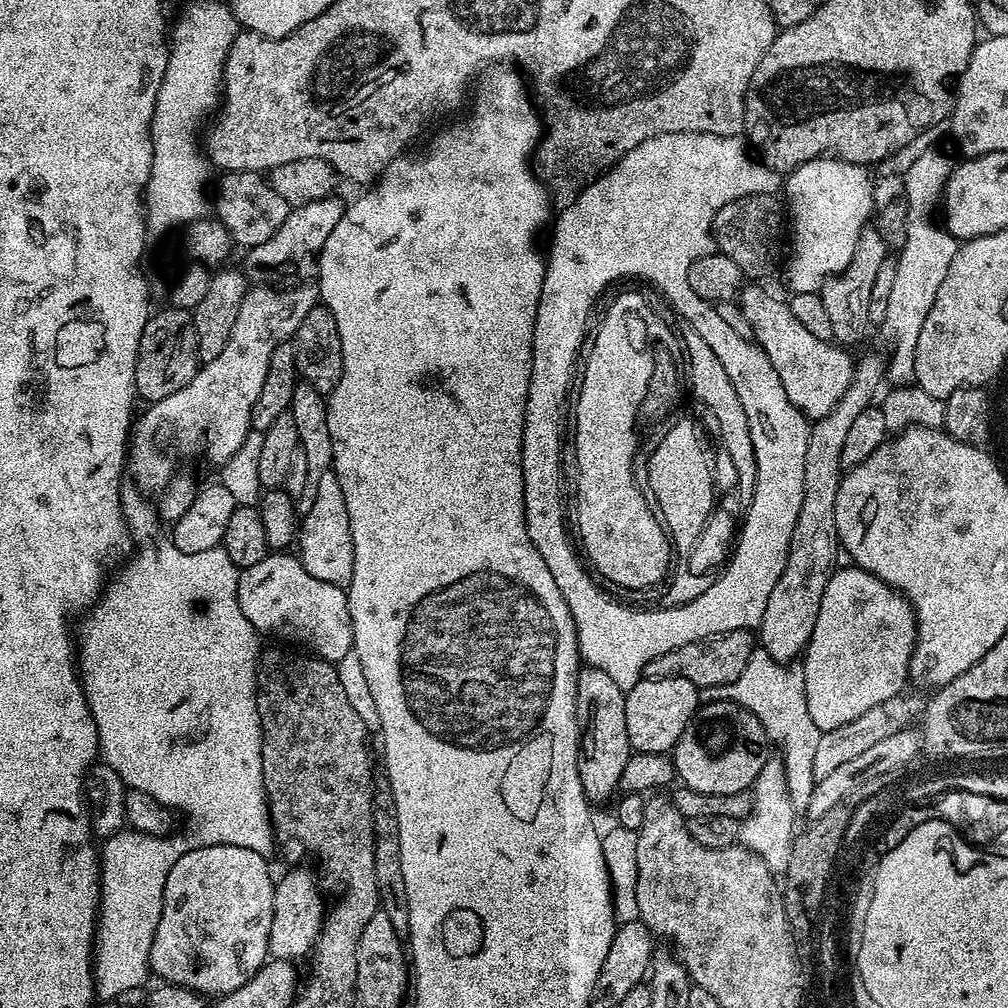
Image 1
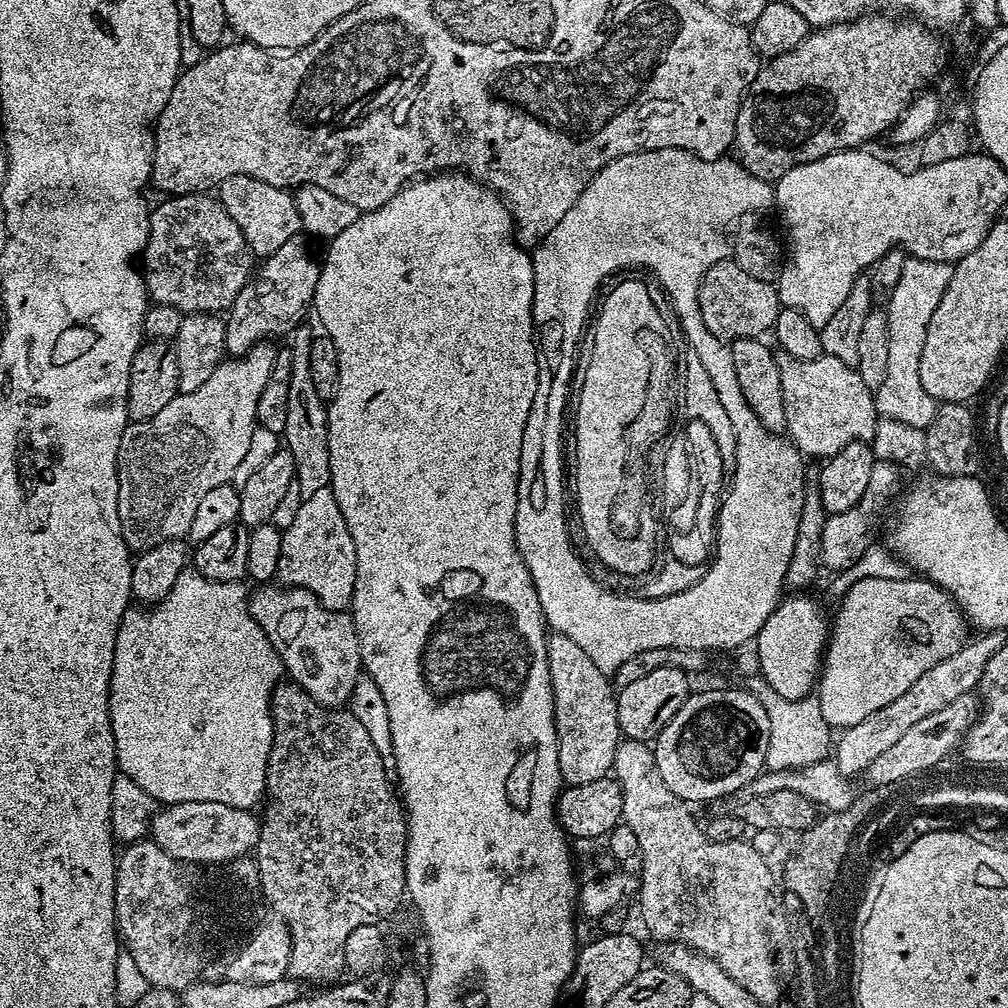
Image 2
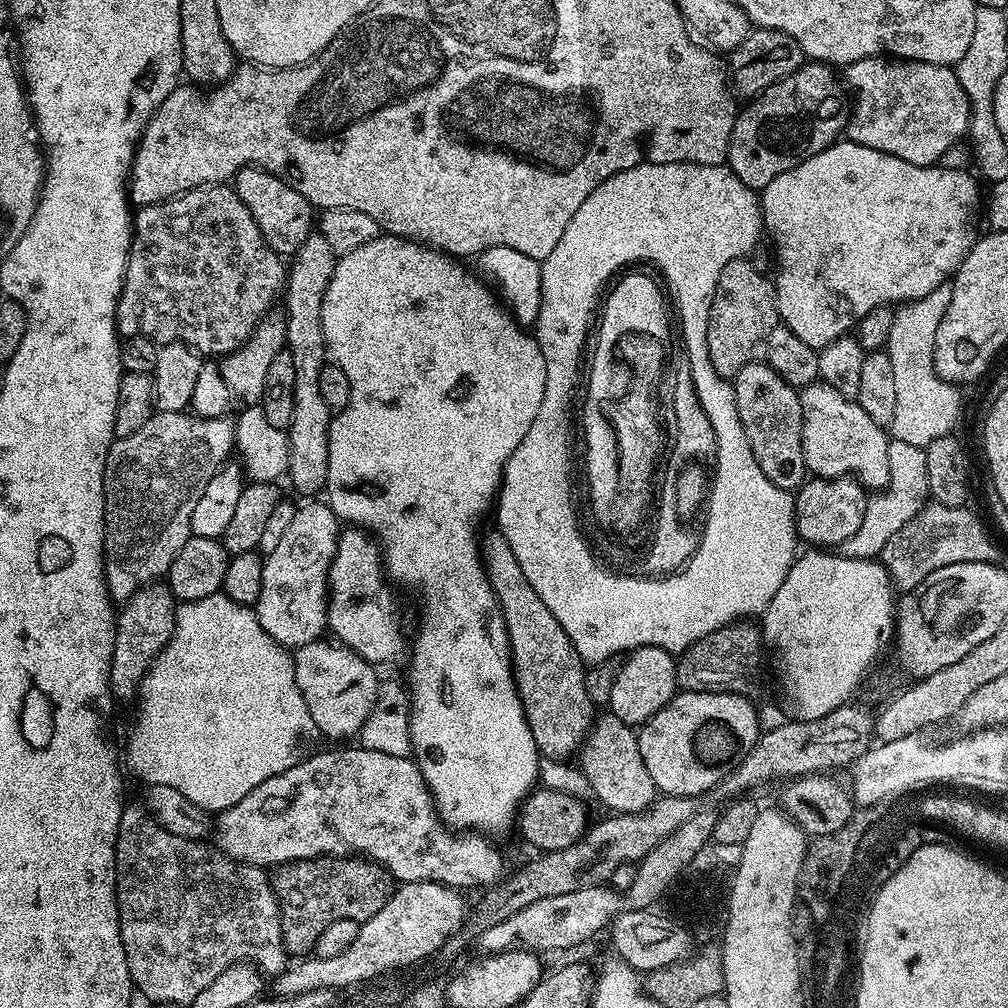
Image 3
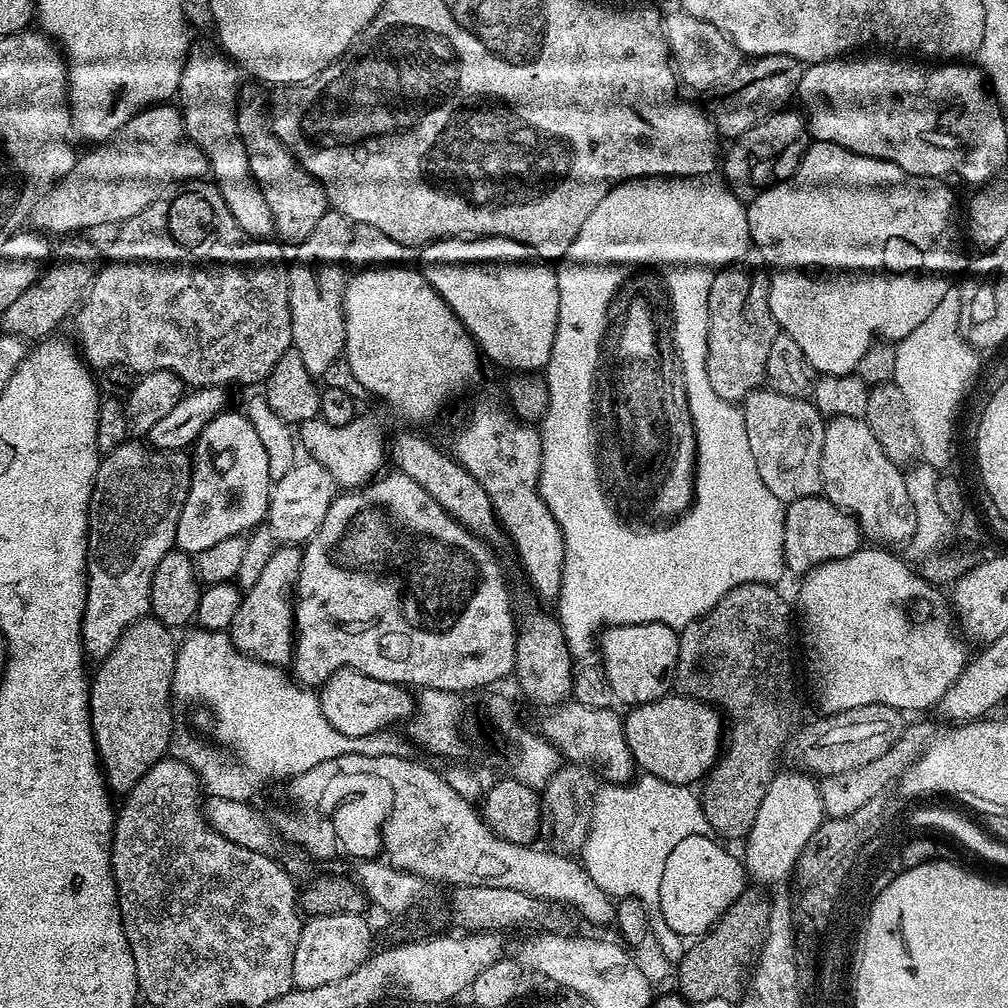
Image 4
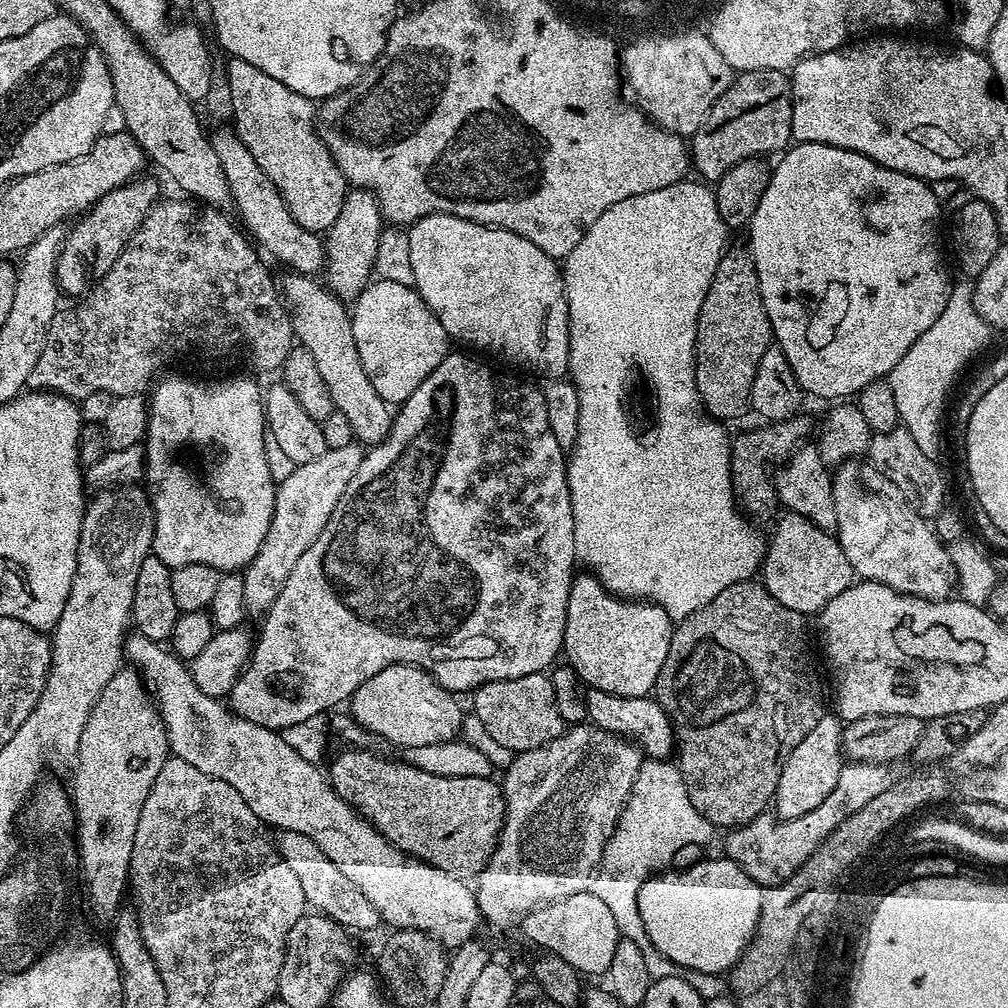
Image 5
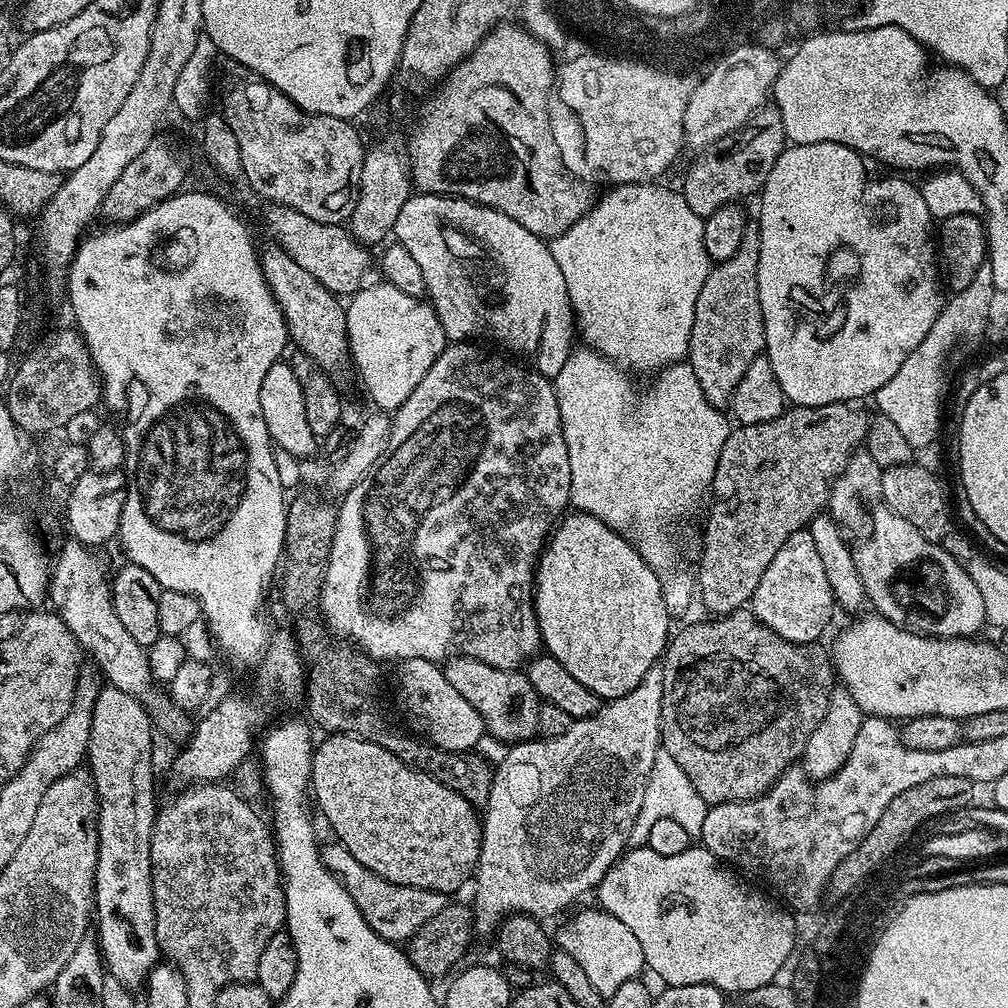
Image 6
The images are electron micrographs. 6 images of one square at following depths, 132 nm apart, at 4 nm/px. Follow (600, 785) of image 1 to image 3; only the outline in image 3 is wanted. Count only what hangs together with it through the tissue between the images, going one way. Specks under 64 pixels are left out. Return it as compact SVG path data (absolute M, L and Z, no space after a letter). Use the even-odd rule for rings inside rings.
M499 530L491 531L479 541L480 562L508 632L516 693L524 707L537 753L541 757L548 756L549 761L563 761L583 745L594 720L594 705L588 698L585 684L586 668L558 618L550 614L546 602L542 602L534 586L526 582L526 574L522 574L522 566L518 566L518 558L514 558L514 550L510 550L506 538Z

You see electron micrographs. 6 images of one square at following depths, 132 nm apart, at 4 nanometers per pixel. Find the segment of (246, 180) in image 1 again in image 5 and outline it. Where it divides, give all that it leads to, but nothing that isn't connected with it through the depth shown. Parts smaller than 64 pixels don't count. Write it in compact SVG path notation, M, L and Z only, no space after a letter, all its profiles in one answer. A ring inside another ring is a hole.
M232 58L226 67L230 102L234 102L231 123L237 138L254 154L254 162L266 170L266 178L278 186L294 222L311 232L327 233L342 210L350 185L316 131L317 105L250 62Z

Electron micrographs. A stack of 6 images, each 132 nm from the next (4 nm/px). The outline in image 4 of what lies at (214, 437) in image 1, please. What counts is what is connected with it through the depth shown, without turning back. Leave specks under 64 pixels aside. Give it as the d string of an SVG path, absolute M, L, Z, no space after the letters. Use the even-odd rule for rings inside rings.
M125 442L101 459L88 507L88 593L82 634L84 650L89 657L108 656L124 631L141 616L149 615L154 569L167 552L173 551L178 518L188 497L188 483L191 481L190 456L184 450L171 452L153 448L144 442Z

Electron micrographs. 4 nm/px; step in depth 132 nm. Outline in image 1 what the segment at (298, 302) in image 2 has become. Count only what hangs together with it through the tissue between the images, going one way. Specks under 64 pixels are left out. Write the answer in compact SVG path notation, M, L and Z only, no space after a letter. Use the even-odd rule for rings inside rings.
M333 194L306 202L302 206L289 211L286 222L278 226L278 230L266 242L247 249L243 253L244 265L242 271L253 285L260 286L265 282L280 282L283 276L296 276L297 281L304 282L315 277L318 272L318 257L322 246L326 246L326 238L338 226L338 218L342 218L346 207L345 201L339 200L339 195Z

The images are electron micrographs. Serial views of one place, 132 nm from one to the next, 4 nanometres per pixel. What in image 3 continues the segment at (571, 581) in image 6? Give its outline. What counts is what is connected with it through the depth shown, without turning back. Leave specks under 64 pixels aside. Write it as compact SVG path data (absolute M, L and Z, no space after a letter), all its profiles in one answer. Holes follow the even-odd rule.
M646 646L632 649L623 660L624 665L621 663L617 667L616 676L613 678L607 707L611 715L617 716L623 724L639 726L645 724L654 714L658 714L658 710L662 710L677 695L677 657L661 648Z

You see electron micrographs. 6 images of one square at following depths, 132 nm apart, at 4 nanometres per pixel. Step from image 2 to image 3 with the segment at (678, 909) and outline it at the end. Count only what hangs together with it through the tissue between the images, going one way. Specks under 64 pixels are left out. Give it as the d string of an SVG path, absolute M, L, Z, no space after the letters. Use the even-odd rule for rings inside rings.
M605 714L599 720L600 717L591 725L578 752L578 767L589 780L591 795L597 796L613 813L641 812L643 808L649 808L658 793L650 774L646 774L633 725L623 724L611 714Z

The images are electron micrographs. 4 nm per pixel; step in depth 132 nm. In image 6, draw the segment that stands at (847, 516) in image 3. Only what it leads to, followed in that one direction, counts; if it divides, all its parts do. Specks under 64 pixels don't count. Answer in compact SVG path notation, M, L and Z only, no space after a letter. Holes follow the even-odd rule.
M807 530L790 534L782 542L782 550L774 554L766 574L758 582L750 601L750 611L760 623L795 644L814 644L828 628L832 620L832 608L837 607L832 597L830 582L826 582L826 569Z

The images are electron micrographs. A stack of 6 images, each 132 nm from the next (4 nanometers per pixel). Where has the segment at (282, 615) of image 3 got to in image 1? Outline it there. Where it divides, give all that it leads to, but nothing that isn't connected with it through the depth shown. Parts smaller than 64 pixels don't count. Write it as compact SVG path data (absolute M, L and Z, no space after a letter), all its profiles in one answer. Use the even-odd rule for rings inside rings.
M336 473L322 474L318 490L314 494L314 506L302 517L298 524L298 559L314 578L341 586L352 579L354 570L354 542L350 534L350 513L346 510L346 498Z

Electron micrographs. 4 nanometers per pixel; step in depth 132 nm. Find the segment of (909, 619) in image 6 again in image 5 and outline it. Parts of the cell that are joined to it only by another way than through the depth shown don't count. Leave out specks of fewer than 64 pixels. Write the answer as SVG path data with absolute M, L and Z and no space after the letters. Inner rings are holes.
M856 462L839 465L832 477L836 515L834 535L842 546L846 558L850 558L850 566L856 571L857 577L860 580L873 580L885 584L895 592L907 596L917 596L927 600L949 599L956 588L956 571L950 562L948 549L941 543L933 525L913 510L902 490L894 486L894 482L890 482L882 473L875 470L868 470L863 476L858 465Z

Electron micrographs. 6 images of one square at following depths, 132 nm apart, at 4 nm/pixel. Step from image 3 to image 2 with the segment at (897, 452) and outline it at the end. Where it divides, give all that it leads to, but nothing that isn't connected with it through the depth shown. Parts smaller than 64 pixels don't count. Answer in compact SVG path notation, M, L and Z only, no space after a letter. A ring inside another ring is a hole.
M877 460L873 473L870 474L866 494L850 510L831 513L824 519L822 542L820 543L821 565L831 573L837 573L850 568L864 550L872 543L876 516L887 502L898 484L899 467L892 462Z

